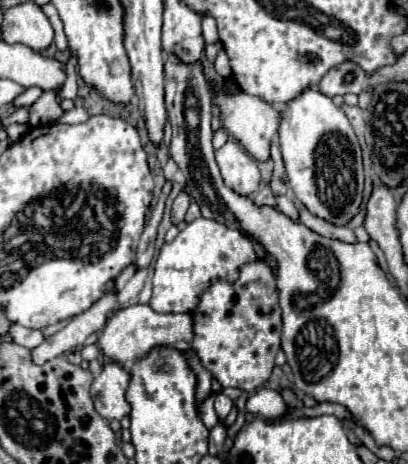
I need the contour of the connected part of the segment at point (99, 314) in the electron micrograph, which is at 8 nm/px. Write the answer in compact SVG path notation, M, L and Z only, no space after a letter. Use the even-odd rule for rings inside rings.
M111 290L107 292L101 300L97 300L87 312L75 316L73 320L69 320L69 324L59 330L57 334L45 338L43 344L39 344L37 348L31 350L33 362L35 364L45 364L57 356L63 356L65 352L75 350L75 346L83 346L85 338L91 332L97 332L105 326L107 320L107 312L113 308L117 300L117 292Z

